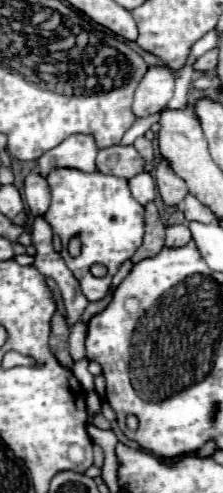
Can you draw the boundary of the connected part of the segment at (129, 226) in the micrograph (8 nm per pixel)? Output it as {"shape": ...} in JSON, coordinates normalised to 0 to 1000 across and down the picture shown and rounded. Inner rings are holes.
{"shape":[[[256,339],[211,355],[220,379],[229,379],[229,420],[202,432],[211,452],[238,460],[238,469],[274,481],[283,493],[283,525],[300,542],[336,554],[354,566],[363,590],[399,611],[444,611],[498,578],[507,558],[543,542],[561,525],[587,525],[614,501],[641,489],[650,477],[650,428],[641,416],[623,416],[570,379],[570,363],[471,355],[444,347],[372,351],[354,343],[309,339]],[[327,477],[363,481],[363,517],[318,521],[300,513],[300,493]],[[408,538],[471,538],[480,558],[435,566],[408,558]]]}

